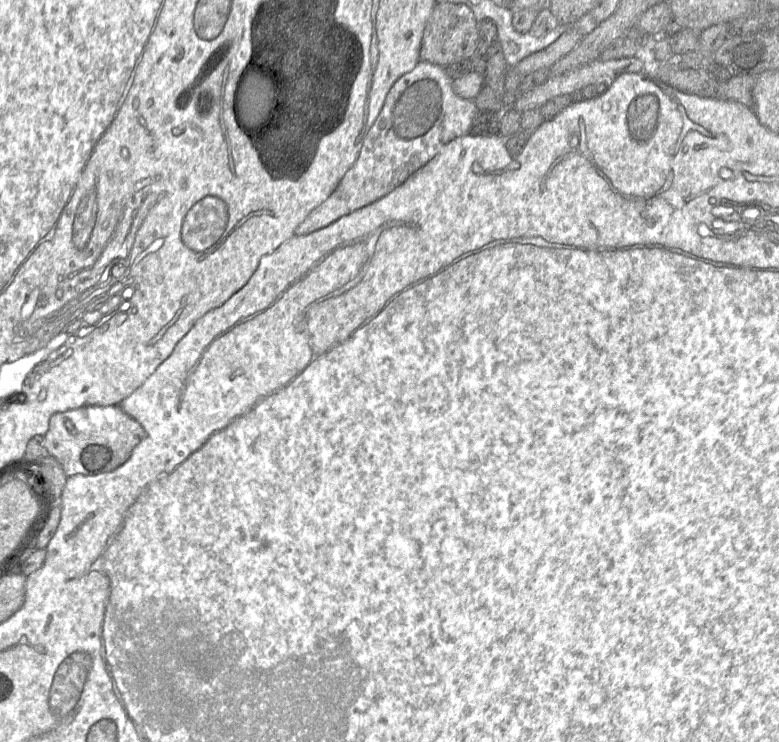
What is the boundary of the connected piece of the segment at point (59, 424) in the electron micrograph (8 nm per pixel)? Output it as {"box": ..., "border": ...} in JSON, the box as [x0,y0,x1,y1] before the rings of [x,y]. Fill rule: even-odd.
{"box":[44,405,145,477],"border":[[[119,405],[83,406],[50,417],[44,446],[48,455],[61,464],[67,477],[98,475],[112,472],[124,464],[145,437],[143,427]]]}

